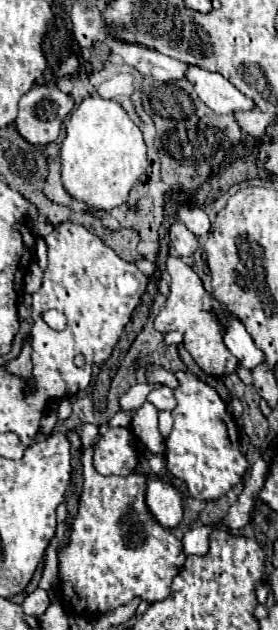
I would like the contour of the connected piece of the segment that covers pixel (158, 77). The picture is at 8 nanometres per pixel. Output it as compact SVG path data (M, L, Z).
M105 37L105 43L111 47L111 51L119 53L127 65L139 69L143 75L151 75L159 83L171 83L171 81L185 79L187 65L177 59L171 59L159 51L145 49L139 45L119 43L111 37Z

